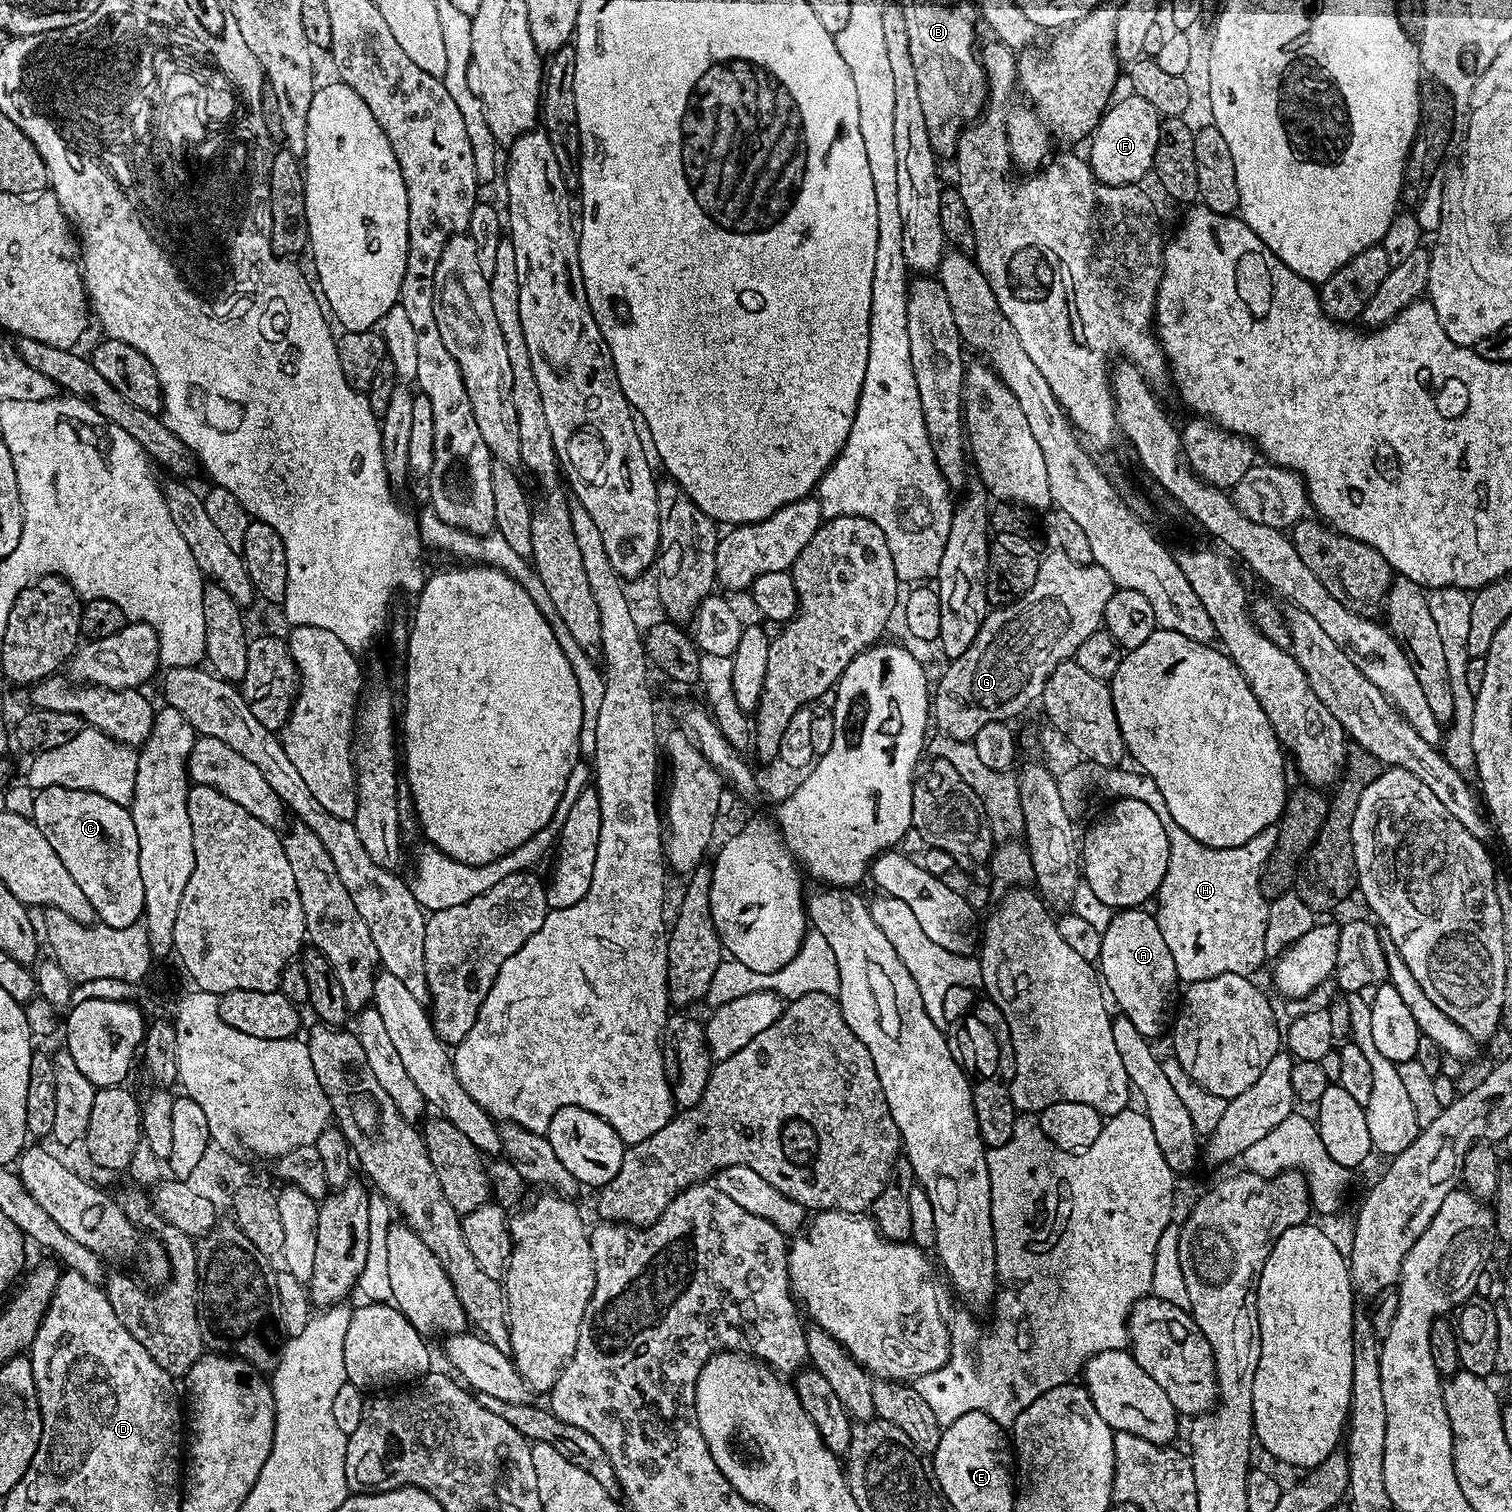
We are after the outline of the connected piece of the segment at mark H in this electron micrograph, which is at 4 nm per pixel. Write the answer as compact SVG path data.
M1080 763L1065 776L1059 777L1060 793L1064 803L1075 806L1084 796L1084 791L1091 784L1100 784L1100 788L1111 798L1134 798L1146 802L1154 814L1166 826L1166 838L1170 842L1170 858L1166 866L1166 874L1162 878L1162 886L1154 897L1154 915L1158 929L1162 932L1170 955L1174 958L1176 975L1185 985L1202 982L1206 978L1218 978L1222 974L1238 974L1251 977L1266 963L1266 922L1268 921L1269 901L1264 899L1260 889L1260 881L1266 872L1266 865L1271 861L1272 851L1278 842L1279 827L1273 826L1262 830L1262 834L1254 834L1250 842L1237 848L1211 848L1186 834L1174 818L1170 818L1170 810L1162 798L1162 790L1158 790L1158 782L1139 771L1127 772L1127 767L1103 768L1097 764Z

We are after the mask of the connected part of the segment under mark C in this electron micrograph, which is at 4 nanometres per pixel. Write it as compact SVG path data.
M62 786L41 788L34 798L34 810L30 819L46 834L46 842L54 846L54 854L62 858L62 866L70 870L70 878L78 882L86 902L94 906L99 923L111 928L128 927L137 923L144 915L142 879L138 868L138 835L128 808L102 798L86 790L70 790Z

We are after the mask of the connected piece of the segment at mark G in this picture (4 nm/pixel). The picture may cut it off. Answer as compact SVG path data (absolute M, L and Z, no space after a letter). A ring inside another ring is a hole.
M1054 548L1048 555L1044 554L1034 586L1014 603L991 609L966 652L949 661L949 667L941 676L937 688L935 685L932 696L932 714L935 725L937 722L939 726L937 729L943 735L967 743L973 741L986 724L1011 721L1032 701L1039 701L1043 697L1049 674L1064 660L1073 659L1079 646L1090 638L1090 634L1099 631L1103 625L1106 603L1115 589L1110 574L1096 564L1074 562L1059 548Z

